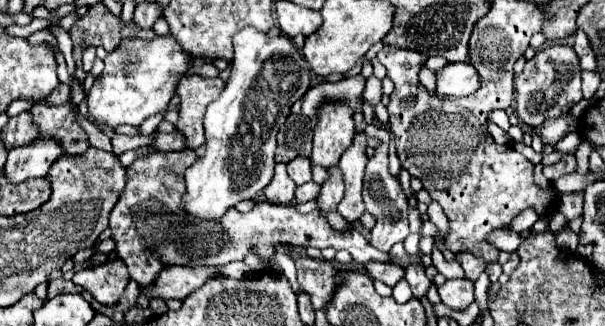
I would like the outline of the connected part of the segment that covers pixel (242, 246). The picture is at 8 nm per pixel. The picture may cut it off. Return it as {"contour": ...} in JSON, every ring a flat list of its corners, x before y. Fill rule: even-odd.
{"contour":[[186,148,182,152,156,152,128,166,128,184,110,214,112,240,116,242,112,252,124,260,130,276,140,284,140,288,152,286,156,274,168,266,226,266,244,260,248,254,256,254,260,260,270,262,280,244,348,250,358,264,370,260,390,262,390,254,376,250,356,228,336,232,320,210,302,214,292,204,258,202,248,214,240,214,236,208,228,210,220,222,184,222,184,214,180,214,184,174,196,158,196,152]]}

